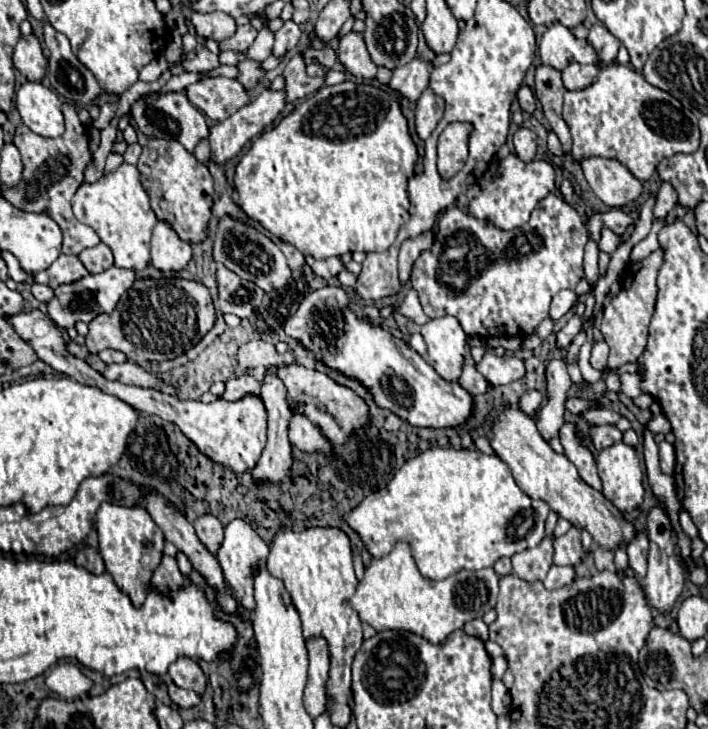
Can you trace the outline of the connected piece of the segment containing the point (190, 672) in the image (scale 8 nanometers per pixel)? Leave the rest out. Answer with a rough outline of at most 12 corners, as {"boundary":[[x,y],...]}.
{"boundary":[[177,658],[169,676],[181,688],[205,692],[207,678],[193,658]]}

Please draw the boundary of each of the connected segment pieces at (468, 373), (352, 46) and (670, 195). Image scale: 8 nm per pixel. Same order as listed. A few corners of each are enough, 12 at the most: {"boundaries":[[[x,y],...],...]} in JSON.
{"boundaries":[[[463,366],[459,384],[473,396],[493,386],[475,366]],[[361,34],[341,38],[337,58],[355,78],[373,80]],[[663,182],[653,220],[665,218],[675,208],[677,192]]]}

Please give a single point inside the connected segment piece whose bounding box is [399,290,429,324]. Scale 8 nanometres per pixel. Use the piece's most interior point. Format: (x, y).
(410, 307)

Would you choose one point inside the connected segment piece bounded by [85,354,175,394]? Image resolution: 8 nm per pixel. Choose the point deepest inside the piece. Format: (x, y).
(129, 373)

